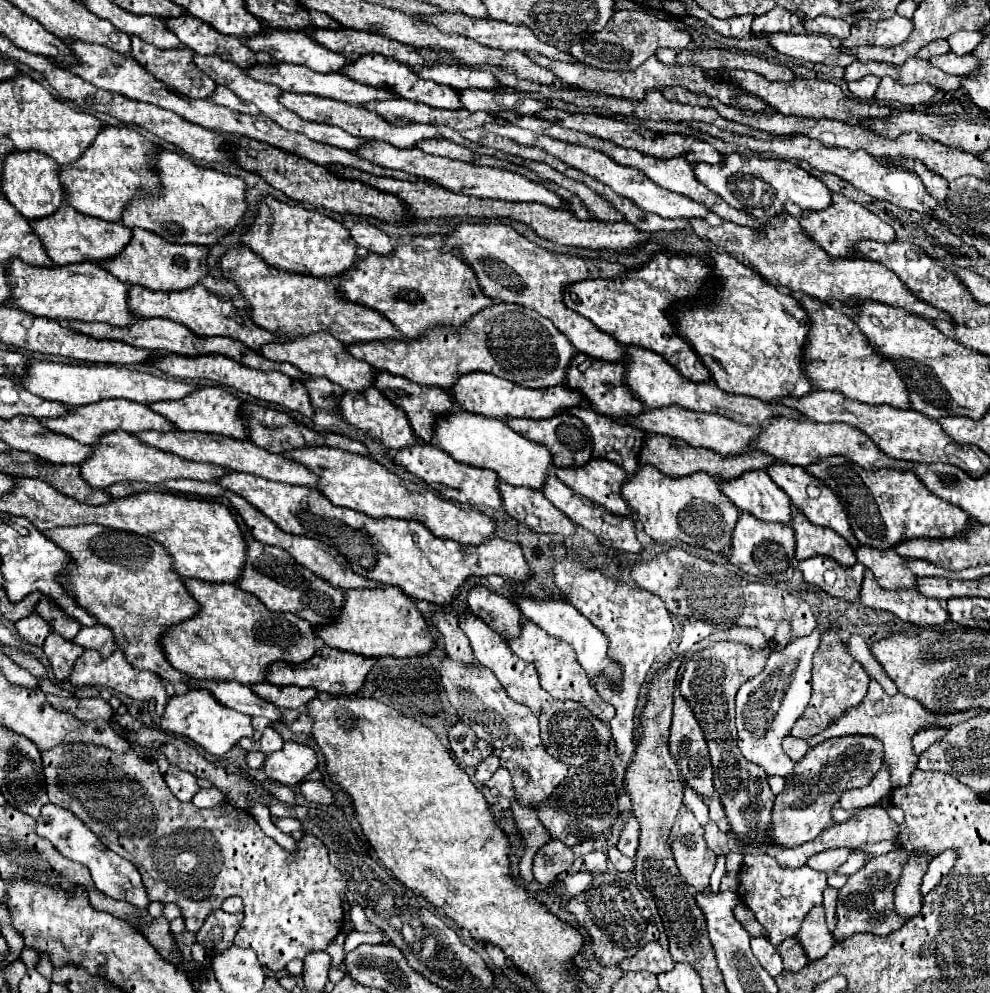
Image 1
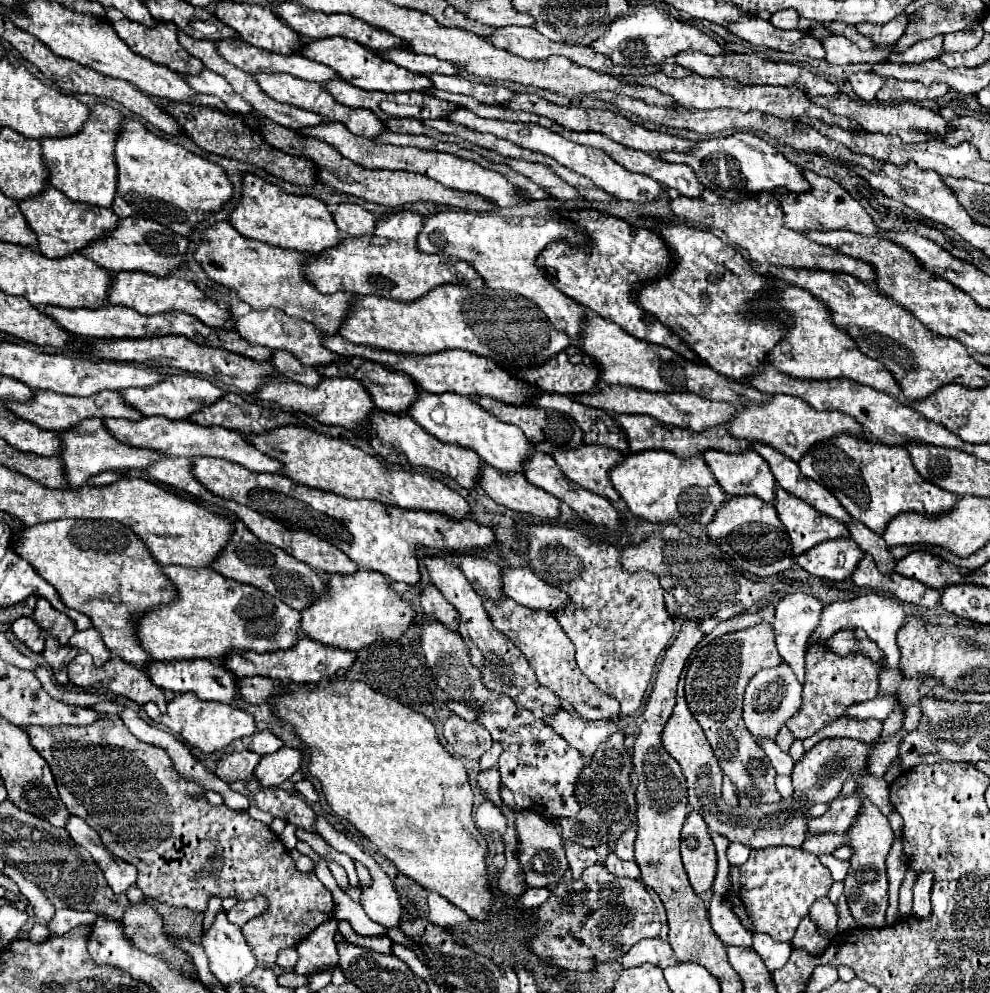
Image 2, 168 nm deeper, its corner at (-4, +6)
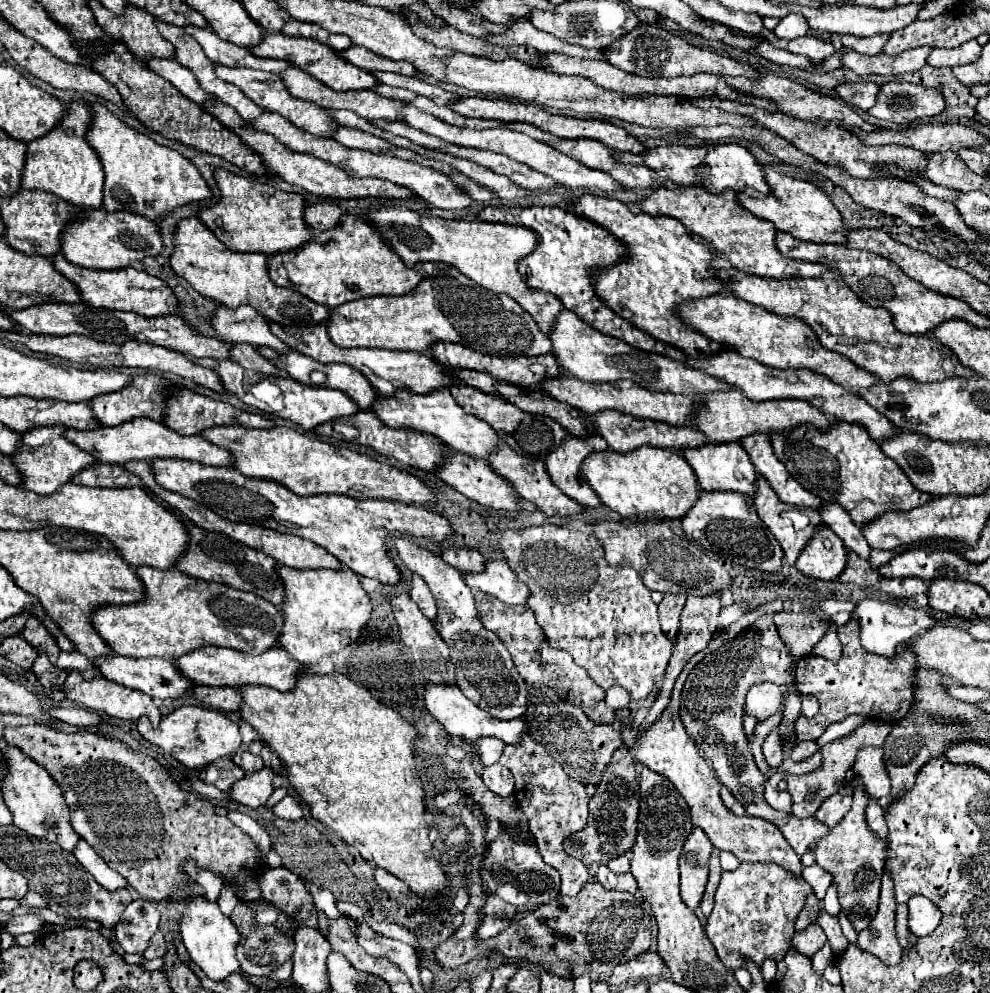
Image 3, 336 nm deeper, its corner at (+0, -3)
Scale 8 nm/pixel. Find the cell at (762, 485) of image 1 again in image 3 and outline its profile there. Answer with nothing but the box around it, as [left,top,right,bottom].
[683,444,757,496]

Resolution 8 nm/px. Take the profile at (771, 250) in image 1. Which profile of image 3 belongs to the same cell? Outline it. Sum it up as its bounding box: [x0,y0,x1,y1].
[639,186,831,278]

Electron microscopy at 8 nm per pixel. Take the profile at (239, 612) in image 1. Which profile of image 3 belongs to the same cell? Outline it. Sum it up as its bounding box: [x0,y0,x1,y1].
[91,566,283,660]

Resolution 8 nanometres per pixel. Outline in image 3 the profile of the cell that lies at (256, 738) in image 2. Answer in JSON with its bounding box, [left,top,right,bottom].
[233,752,263,772]

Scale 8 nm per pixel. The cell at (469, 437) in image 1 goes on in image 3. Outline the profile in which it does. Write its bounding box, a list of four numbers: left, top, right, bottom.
[373,388,501,460]

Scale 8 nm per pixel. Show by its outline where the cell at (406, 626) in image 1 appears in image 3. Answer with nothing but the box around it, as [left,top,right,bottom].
[277,566,373,666]

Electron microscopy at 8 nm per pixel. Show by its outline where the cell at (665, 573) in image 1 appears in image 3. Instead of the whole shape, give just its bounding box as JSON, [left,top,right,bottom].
[595,522,731,596]

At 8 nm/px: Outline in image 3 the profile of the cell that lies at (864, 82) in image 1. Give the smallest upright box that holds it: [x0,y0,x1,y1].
[835,82,879,110]

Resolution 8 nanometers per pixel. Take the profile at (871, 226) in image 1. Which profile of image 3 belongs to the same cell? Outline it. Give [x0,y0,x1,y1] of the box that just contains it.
[739,168,847,244]

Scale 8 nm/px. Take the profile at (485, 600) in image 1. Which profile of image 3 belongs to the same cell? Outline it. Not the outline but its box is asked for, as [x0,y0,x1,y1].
[443,548,485,572]

